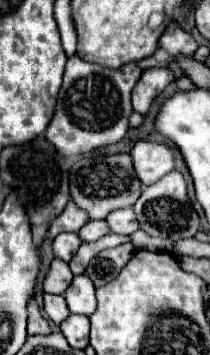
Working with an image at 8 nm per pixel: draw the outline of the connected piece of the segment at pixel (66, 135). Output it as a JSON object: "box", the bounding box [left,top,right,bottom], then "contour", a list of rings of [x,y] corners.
{"box":[45,56,141,158],"contour":[[[71,56],[65,66],[63,86],[57,98],[53,122],[45,132],[47,140],[57,146],[57,152],[65,158],[119,142],[129,130],[129,114],[133,110],[131,90],[137,84],[139,76],[141,70],[135,62],[125,64],[119,70],[111,70]]]}

